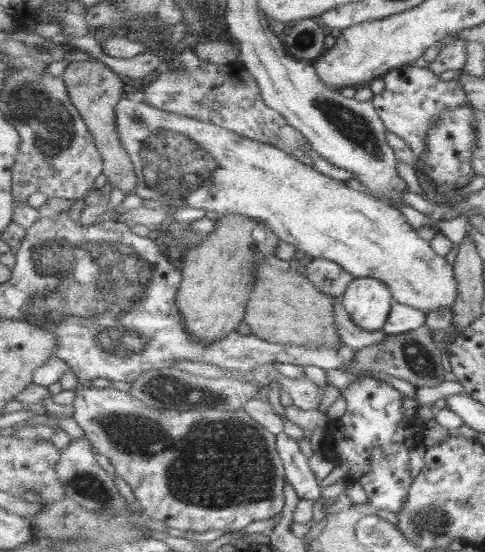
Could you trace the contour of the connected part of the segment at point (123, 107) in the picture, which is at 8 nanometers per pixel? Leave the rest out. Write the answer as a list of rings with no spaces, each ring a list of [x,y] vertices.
[[[123,98],[117,105],[117,124],[120,132],[121,142],[128,150],[129,156],[132,158],[134,170],[139,177],[139,185],[136,190],[136,196],[143,200],[158,201],[165,205],[180,206],[181,208],[199,208],[205,211],[215,211],[220,214],[240,214],[243,216],[253,217],[254,219],[264,222],[273,229],[273,232],[280,236],[281,241],[292,244],[297,250],[305,251],[307,254],[314,256],[315,259],[329,259],[345,268],[349,274],[354,277],[373,277],[385,281],[392,290],[394,300],[401,304],[408,304],[413,308],[430,314],[439,309],[453,309],[458,299],[458,280],[455,274],[453,264],[447,262],[447,258],[437,254],[432,247],[430,241],[423,240],[419,237],[417,231],[407,218],[395,207],[387,201],[373,197],[371,194],[347,188],[345,182],[326,176],[318,172],[313,166],[305,166],[303,162],[299,162],[297,158],[289,155],[287,151],[275,148],[273,145],[245,138],[236,132],[223,128],[217,124],[199,121],[189,116],[179,115],[173,112],[153,108],[152,105],[144,104],[144,102],[133,102],[129,98]]]

